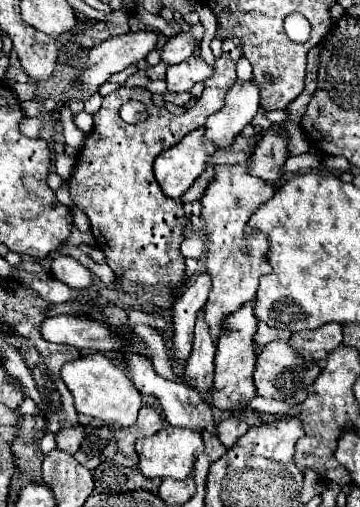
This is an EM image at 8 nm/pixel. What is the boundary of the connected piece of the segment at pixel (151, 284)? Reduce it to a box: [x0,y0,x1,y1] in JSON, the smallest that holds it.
[69,39,241,309]

